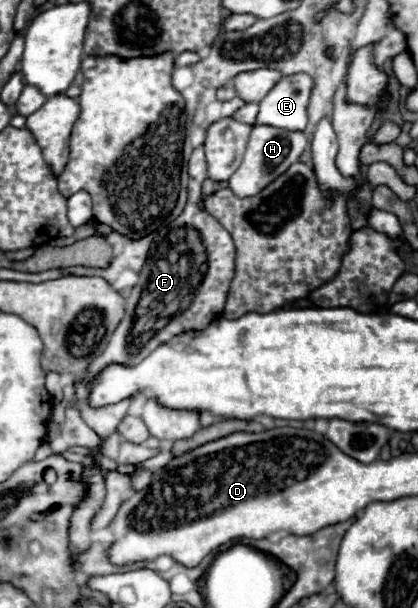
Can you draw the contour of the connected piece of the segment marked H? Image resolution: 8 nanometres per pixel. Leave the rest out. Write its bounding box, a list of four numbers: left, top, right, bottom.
[228,125,308,197]

